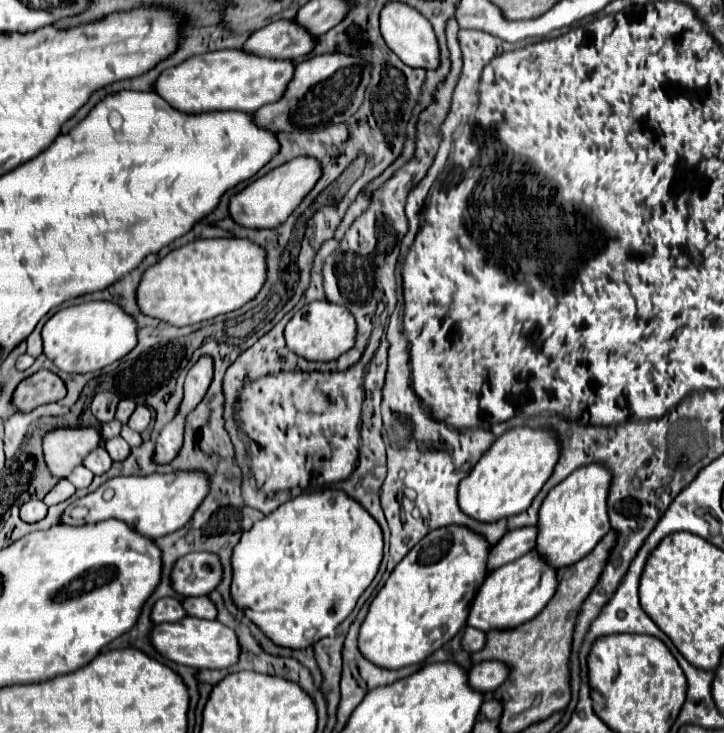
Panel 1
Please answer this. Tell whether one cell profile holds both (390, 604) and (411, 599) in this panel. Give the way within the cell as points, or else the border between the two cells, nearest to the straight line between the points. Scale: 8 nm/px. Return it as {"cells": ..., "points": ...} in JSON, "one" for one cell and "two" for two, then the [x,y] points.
{"cells":"one","points":[[390,612],[396,619]]}

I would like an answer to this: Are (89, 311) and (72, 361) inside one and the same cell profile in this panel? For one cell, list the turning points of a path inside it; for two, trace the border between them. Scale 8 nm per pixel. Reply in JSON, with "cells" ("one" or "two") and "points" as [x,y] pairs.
{"cells":"one","points":[[78,336]]}

